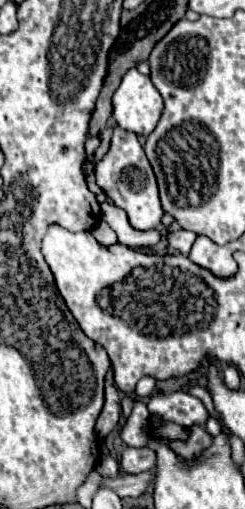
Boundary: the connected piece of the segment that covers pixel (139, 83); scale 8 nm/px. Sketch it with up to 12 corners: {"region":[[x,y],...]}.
{"region":[[131,68],[113,94],[119,128],[149,136],[163,112],[151,78]]}

